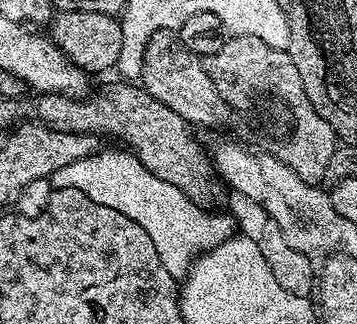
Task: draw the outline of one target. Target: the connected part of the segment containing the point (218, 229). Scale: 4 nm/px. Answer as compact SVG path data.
M99 149L97 154L77 163L76 184L80 192L96 200L96 204L104 204L104 208L112 208L128 216L128 220L140 224L140 228L144 228L144 232L152 236L152 244L156 244L156 252L160 252L162 262L189 263L195 256L235 237L232 219L221 218L218 214L201 214L198 211L199 203L189 199L180 188L157 179L138 157L127 153L122 150Z

